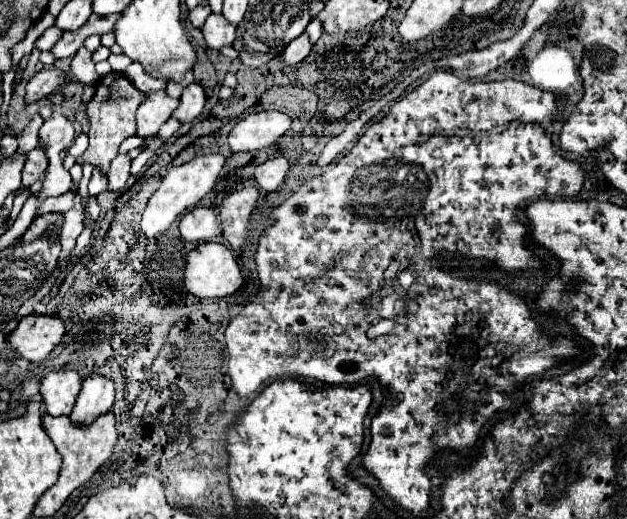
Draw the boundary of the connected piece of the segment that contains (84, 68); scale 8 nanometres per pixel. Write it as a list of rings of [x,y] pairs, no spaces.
[[[79,48],[71,62],[71,74],[79,78],[83,84],[95,84],[97,82],[97,72],[95,64],[91,60],[91,52],[87,48]]]

